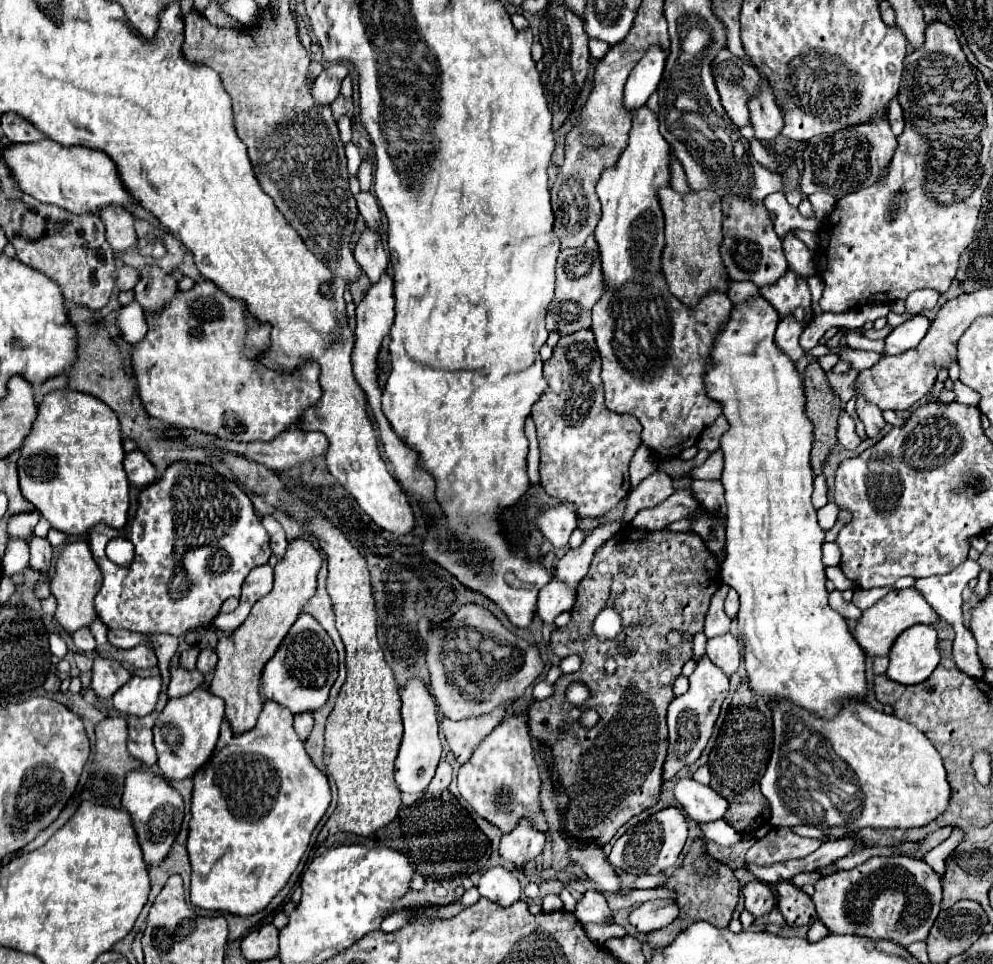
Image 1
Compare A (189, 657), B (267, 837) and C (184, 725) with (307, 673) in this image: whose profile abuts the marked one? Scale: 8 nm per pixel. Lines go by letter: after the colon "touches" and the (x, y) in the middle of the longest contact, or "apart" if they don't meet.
A: apart
B: touches (281, 705)
C: apart

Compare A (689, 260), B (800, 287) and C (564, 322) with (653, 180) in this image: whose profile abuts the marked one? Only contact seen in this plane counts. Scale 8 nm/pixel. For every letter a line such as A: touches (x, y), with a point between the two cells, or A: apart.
A: touches (663, 223)
B: apart
C: touches (599, 260)

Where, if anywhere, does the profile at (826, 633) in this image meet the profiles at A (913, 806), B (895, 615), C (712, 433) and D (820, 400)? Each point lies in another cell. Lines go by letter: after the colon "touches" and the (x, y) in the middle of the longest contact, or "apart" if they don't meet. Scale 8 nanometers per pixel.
A: touches (814, 712)
B: touches (858, 644)
C: touches (725, 431)
D: touches (811, 424)

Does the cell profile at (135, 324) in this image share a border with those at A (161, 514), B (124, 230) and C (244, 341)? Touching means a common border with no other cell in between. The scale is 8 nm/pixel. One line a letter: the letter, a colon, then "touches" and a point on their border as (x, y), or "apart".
A: apart
B: apart
C: touches (147, 329)

